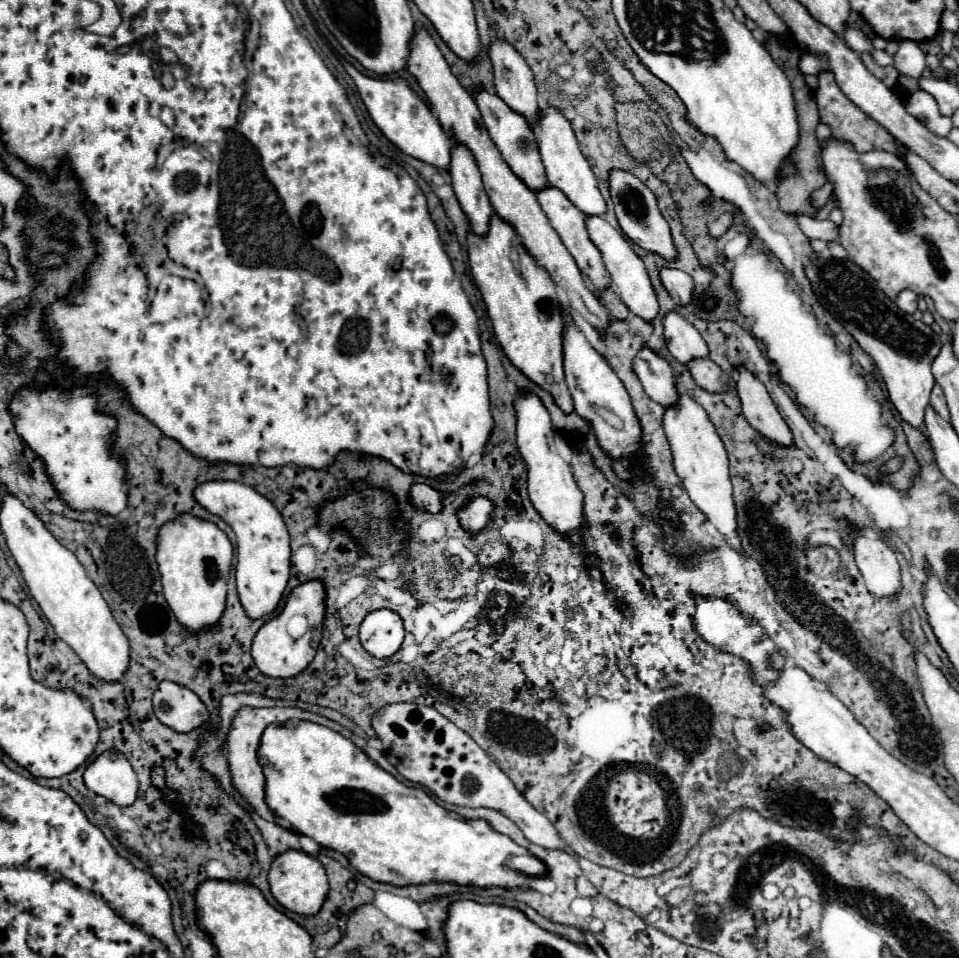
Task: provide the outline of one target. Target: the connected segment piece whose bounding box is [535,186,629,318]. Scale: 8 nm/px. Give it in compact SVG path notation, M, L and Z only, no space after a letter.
M545 186L543 190L535 190L535 196L537 196L537 200L539 200L543 212L547 214L551 226L555 228L555 232L561 236L563 244L567 246L567 250L569 250L571 256L575 258L579 270L581 270L581 272L585 274L585 278L589 278L589 282L597 288L599 300L601 300L601 304L609 310L611 318L627 318L627 316L629 316L629 310L627 310L627 306L619 300L619 296L611 290L611 278L609 278L607 272L605 272L601 254L599 254L597 246L595 246L595 244L589 240L589 236L587 236L587 230L585 230L585 214L583 214L575 204L571 204L571 200L569 200L559 188L555 188L555 186Z

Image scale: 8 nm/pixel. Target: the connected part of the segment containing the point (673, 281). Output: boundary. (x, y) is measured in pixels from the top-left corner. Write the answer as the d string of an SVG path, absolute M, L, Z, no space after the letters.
M663 266L663 268L659 268L659 278L661 278L665 290L671 294L671 298L677 304L689 304L691 294L693 294L693 280L687 272Z

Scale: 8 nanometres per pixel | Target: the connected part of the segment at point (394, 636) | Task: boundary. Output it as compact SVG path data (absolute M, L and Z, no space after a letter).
M393 610L369 612L359 628L363 648L375 658L393 656L403 642L405 630L401 618Z

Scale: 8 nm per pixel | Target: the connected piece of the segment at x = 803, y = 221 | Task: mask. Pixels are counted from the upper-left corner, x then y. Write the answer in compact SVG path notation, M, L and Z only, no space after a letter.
M797 216L797 222L807 238L821 238L821 240L837 240L839 238L839 228L831 220L815 220L809 216Z

